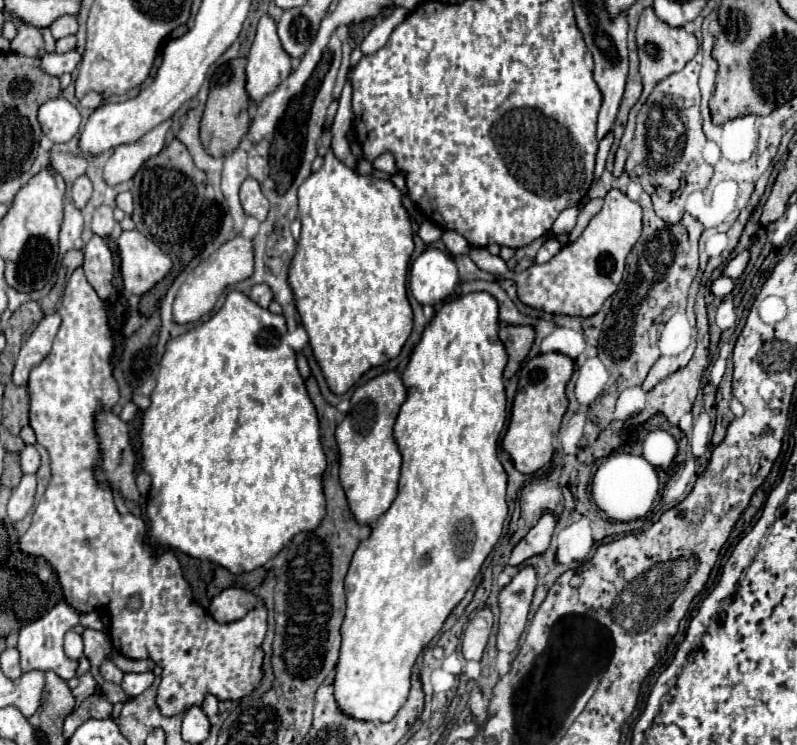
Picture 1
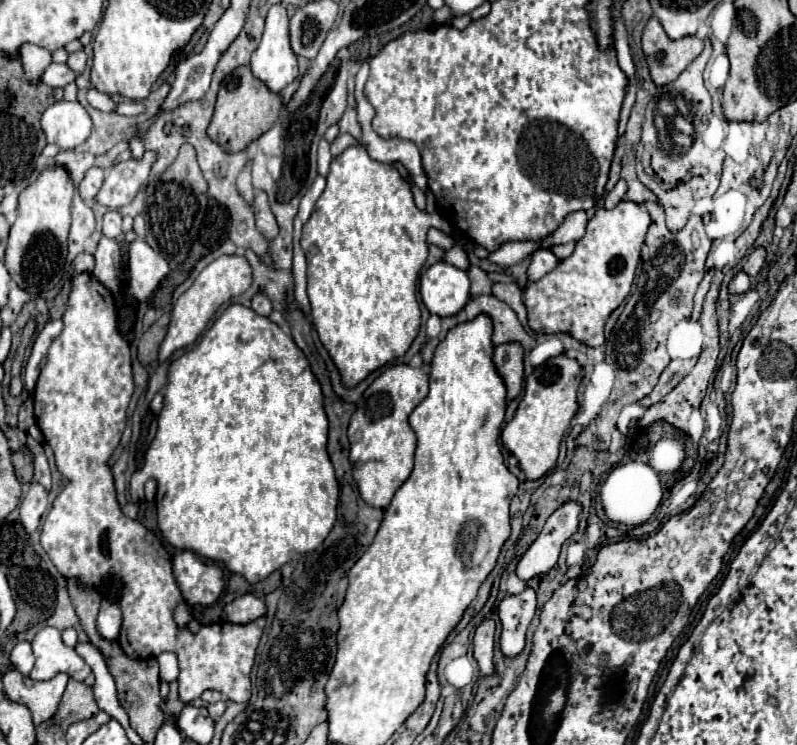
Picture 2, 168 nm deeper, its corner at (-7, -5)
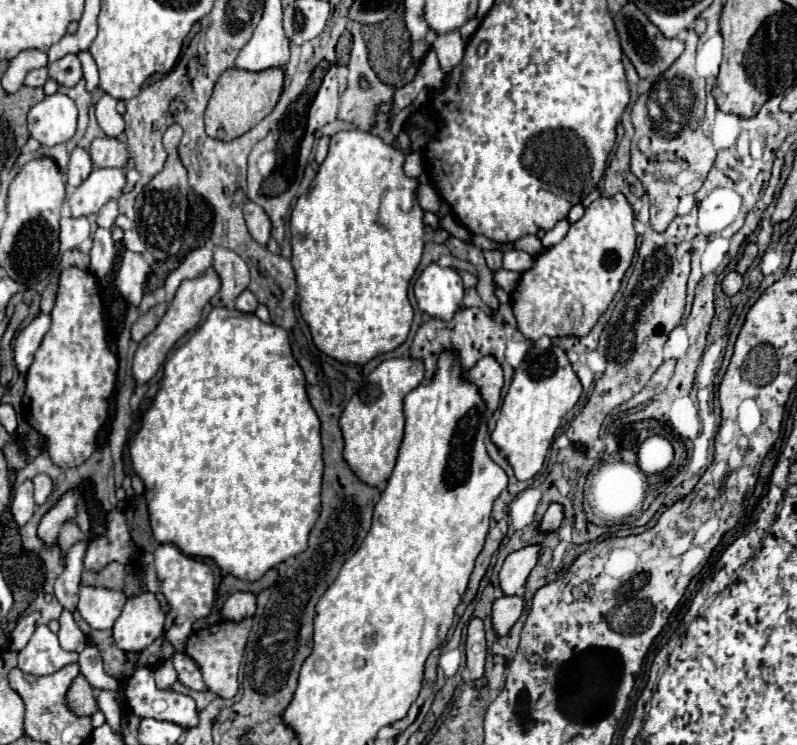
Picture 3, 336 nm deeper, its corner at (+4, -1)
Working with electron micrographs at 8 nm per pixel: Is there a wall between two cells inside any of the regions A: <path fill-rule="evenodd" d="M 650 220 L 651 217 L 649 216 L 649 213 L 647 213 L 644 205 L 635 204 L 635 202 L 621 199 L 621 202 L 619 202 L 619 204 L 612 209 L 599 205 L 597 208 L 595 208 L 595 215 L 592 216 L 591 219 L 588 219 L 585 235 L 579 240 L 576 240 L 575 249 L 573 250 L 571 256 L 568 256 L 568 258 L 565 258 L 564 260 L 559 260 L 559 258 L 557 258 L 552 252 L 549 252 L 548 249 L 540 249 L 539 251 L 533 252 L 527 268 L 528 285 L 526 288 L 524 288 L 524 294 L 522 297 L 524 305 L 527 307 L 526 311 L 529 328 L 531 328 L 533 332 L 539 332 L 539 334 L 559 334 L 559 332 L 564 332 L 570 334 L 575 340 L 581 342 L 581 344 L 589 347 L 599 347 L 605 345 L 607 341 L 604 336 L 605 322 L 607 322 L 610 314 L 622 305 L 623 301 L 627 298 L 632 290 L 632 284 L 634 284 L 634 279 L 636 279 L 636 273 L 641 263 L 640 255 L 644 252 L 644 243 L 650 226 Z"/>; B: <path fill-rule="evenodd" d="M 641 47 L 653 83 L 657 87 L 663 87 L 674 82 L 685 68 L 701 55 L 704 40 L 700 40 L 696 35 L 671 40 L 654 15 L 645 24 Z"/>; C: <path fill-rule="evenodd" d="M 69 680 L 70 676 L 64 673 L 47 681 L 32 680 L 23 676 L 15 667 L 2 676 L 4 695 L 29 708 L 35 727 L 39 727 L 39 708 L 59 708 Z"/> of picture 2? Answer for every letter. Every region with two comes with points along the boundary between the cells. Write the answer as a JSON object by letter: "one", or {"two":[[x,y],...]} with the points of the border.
{"A":{"two":[[560,260],[541,277],[528,283]]},"B":"one","C":"one"}

